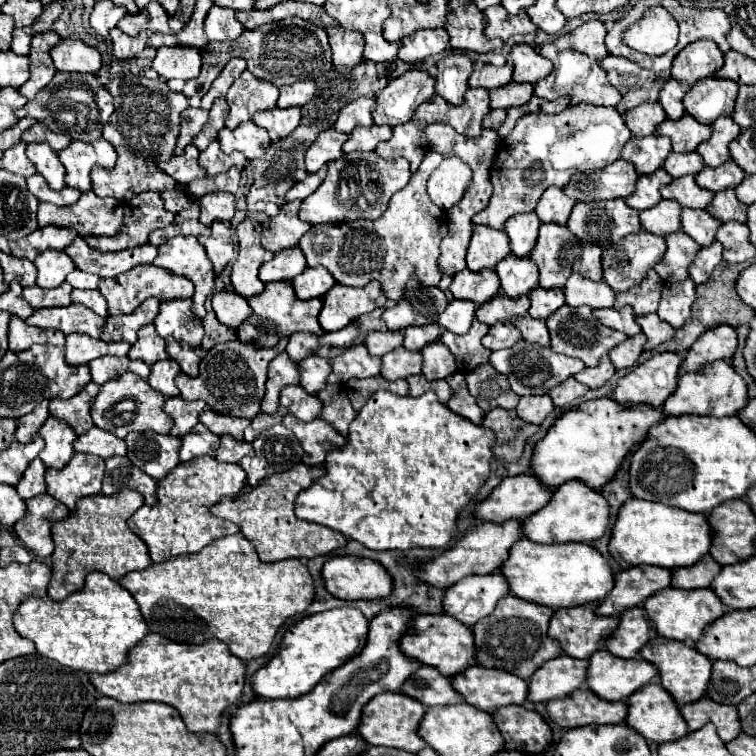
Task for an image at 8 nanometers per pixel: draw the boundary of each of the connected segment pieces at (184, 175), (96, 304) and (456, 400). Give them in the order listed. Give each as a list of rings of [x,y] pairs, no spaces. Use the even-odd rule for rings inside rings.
[[[187,145],[183,155],[173,155],[169,161],[159,163],[159,169],[167,173],[171,179],[175,179],[177,183],[187,185],[191,183],[191,179],[201,179],[203,175],[207,175],[199,167],[197,157],[199,157],[199,149],[195,145]]]
[[[73,289],[71,293],[71,301],[73,303],[81,303],[89,309],[93,309],[97,315],[107,317],[107,301],[103,299],[103,295],[99,291],[83,291],[83,289]]]
[[[453,373],[445,379],[451,387],[451,399],[447,401],[447,407],[451,411],[455,411],[457,415],[463,415],[467,417],[469,421],[473,421],[475,425],[481,425],[485,413],[479,409],[479,405],[475,403],[475,397],[471,397],[471,393],[467,391],[467,385],[465,385],[465,377],[463,373]]]

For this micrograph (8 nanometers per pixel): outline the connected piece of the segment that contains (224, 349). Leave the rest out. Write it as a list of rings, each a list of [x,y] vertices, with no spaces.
[[[283,337],[283,339],[279,339],[279,343],[275,347],[255,347],[255,343],[241,343],[241,341],[229,341],[229,343],[219,343],[219,345],[211,347],[199,363],[197,377],[189,377],[185,373],[179,373],[175,377],[181,397],[187,401],[203,399],[203,401],[207,401],[209,409],[223,413],[223,415],[253,419],[261,407],[269,363],[281,351],[285,351],[287,341],[289,339]]]

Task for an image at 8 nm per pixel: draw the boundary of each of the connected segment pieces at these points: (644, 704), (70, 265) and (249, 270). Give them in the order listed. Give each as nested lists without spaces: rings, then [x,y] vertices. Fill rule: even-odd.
[[[659,683],[643,685],[635,693],[631,693],[631,697],[627,699],[625,723],[627,723],[627,727],[639,731],[647,741],[655,741],[655,743],[667,743],[667,741],[679,739],[679,737],[687,735],[687,731],[689,731],[685,719],[679,715],[675,701]]]
[[[43,251],[33,263],[37,267],[37,285],[43,289],[59,287],[67,273],[75,269],[75,263],[65,251]]]
[[[243,219],[237,225],[235,233],[239,239],[239,257],[233,263],[231,283],[239,295],[249,299],[251,295],[257,295],[259,291],[263,291],[265,283],[259,281],[257,271],[265,261],[269,261],[273,257],[273,253],[265,251],[259,243],[259,239],[261,239],[261,223],[259,221]]]

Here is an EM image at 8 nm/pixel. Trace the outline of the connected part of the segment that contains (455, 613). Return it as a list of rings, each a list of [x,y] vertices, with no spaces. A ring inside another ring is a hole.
[[[469,575],[451,585],[443,595],[443,613],[471,627],[491,615],[495,603],[509,593],[507,581],[499,575]]]

